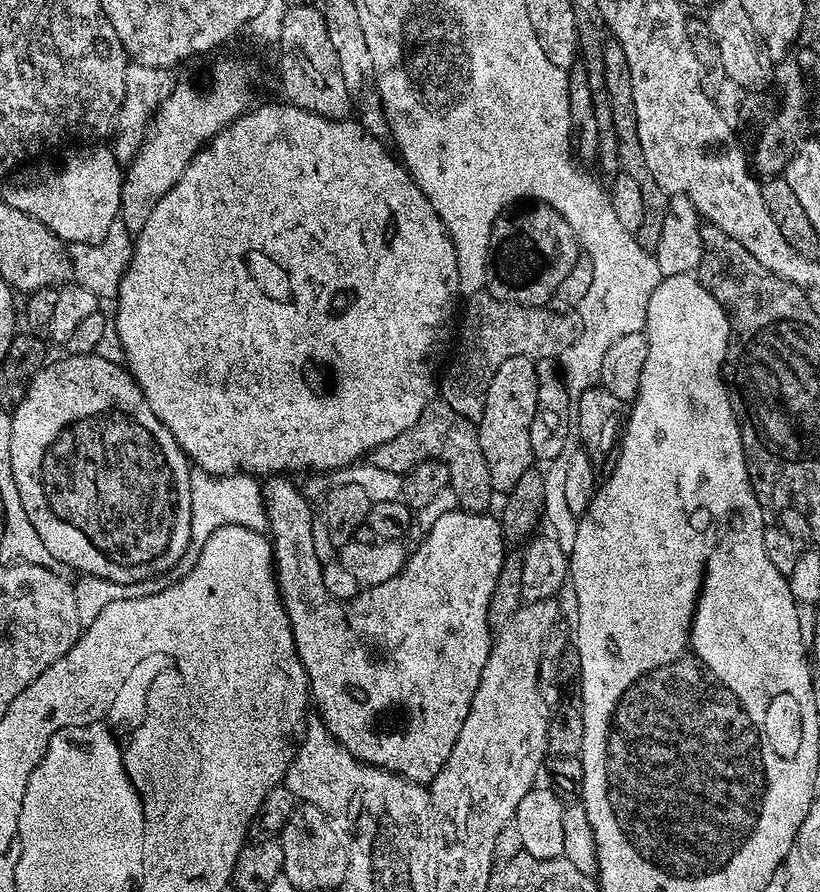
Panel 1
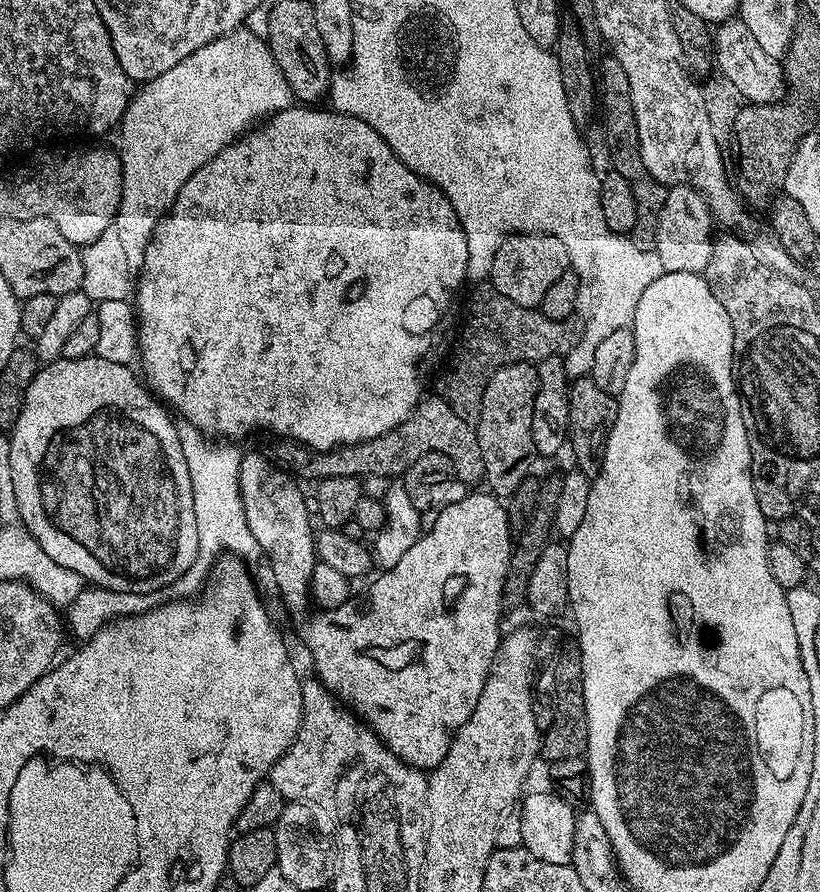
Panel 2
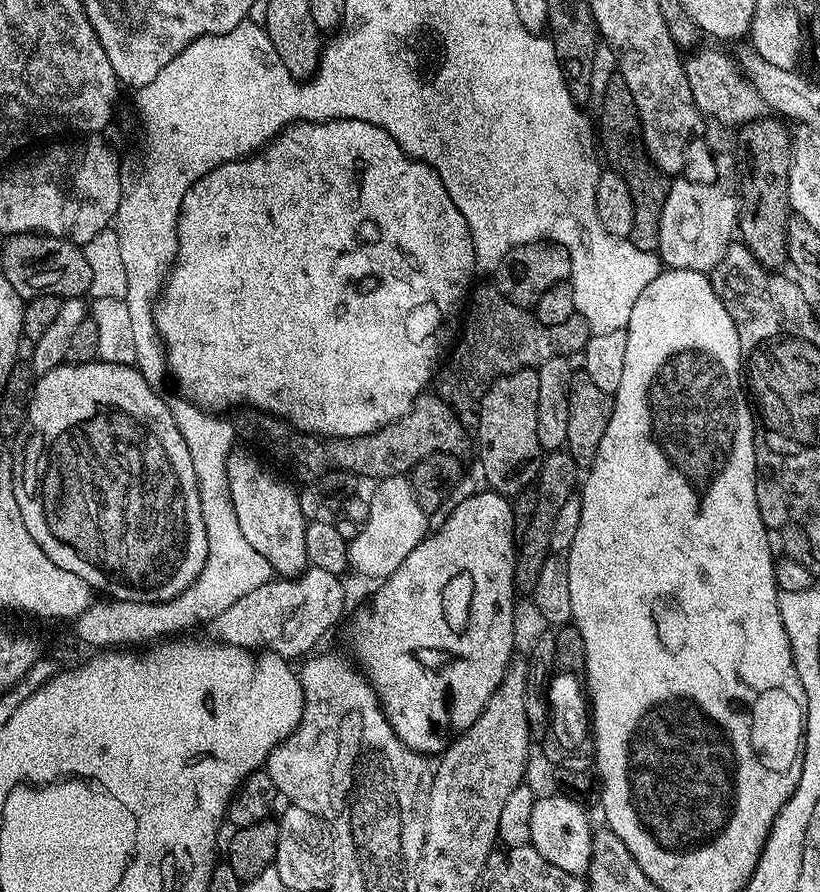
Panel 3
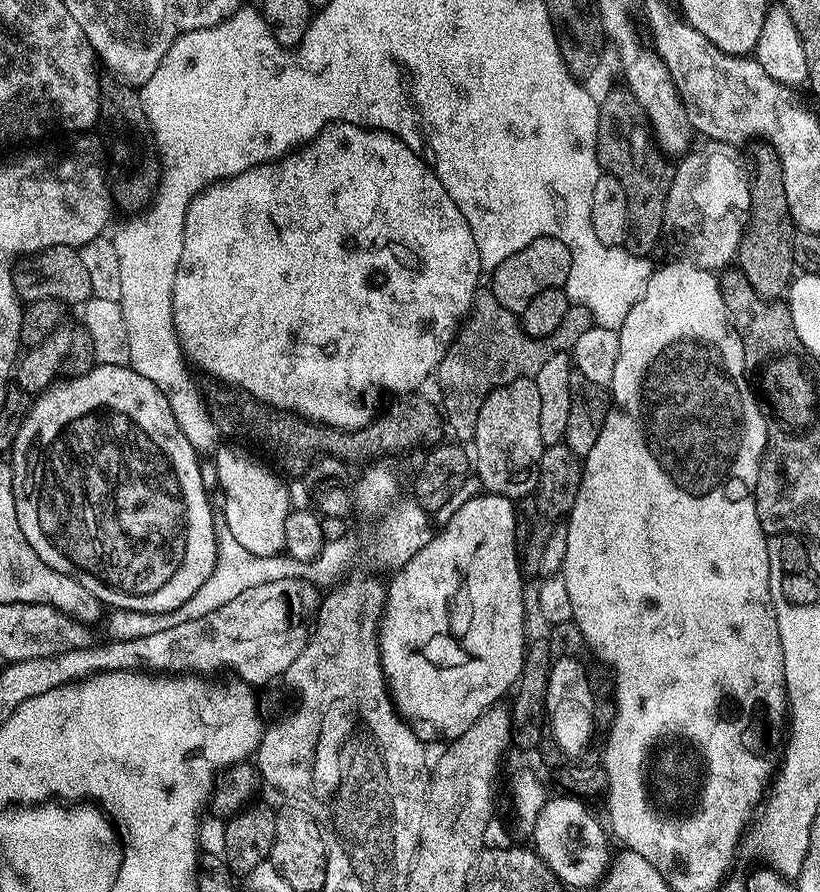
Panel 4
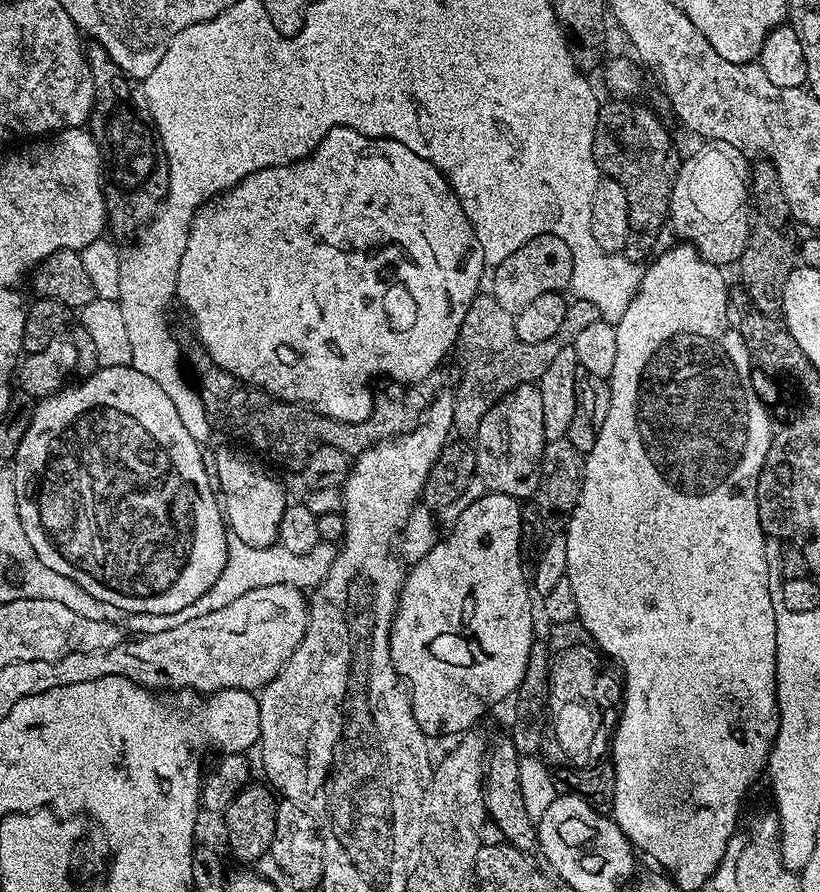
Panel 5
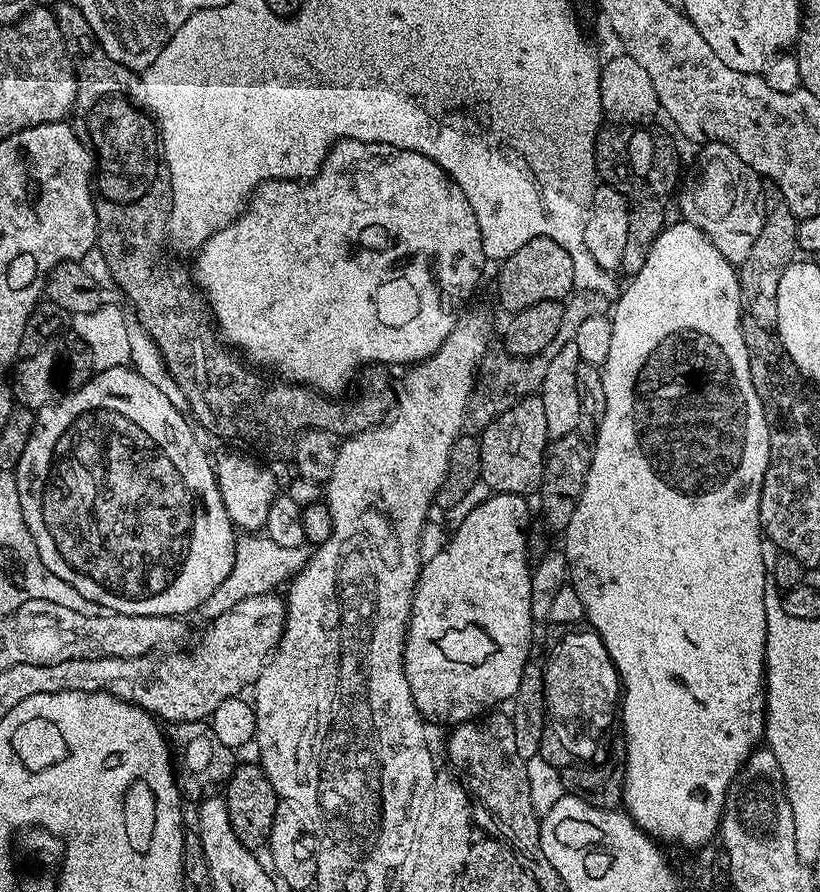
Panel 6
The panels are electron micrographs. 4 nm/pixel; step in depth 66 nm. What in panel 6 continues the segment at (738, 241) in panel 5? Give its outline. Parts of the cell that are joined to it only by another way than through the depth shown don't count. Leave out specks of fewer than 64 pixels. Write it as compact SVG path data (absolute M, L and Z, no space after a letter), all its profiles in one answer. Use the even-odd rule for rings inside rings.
M708 142L703 148L705 154L712 157L701 166L692 188L679 193L678 204L680 200L680 212L684 215L681 217L702 230L702 234L706 234L708 241L718 250L718 254L722 254L722 258L726 258L726 262L739 266L750 258L754 241L758 239L758 234L762 234L762 178L750 166L746 166L742 158L734 155L728 144Z

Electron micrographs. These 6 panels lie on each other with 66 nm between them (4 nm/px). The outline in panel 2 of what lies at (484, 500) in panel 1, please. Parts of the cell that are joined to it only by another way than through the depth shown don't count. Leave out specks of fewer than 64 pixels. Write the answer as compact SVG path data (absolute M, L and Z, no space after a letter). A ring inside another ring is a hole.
M439 395L430 396L421 399L408 419L378 438L370 438L361 444L343 444L340 448L331 448L329 452L314 452L305 444L288 442L279 463L301 481L319 482L335 476L400 478L411 464L422 458L422 454L441 452L450 458L450 462L454 462L457 480L469 486L479 485L476 483L484 480L484 463L475 427L458 418L458 414L454 414L454 410L450 410L448 403L441 400Z

